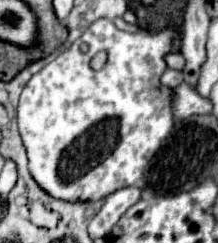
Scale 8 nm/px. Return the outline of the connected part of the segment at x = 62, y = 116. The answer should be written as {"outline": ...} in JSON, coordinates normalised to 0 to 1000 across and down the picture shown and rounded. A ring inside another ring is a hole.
{"outline":[[[440,78],[367,160],[119,342],[83,432],[83,539],[119,605],[128,695],[183,778],[266,827],[404,835],[651,737],[679,663],[743,605],[798,514],[789,374],[743,358],[734,317],[771,276],[752,235],[789,210],[807,144],[798,103],[725,128],[587,136],[550,128],[505,78]],[[450,210],[495,210],[495,251],[459,292],[431,292],[413,251]]]}

